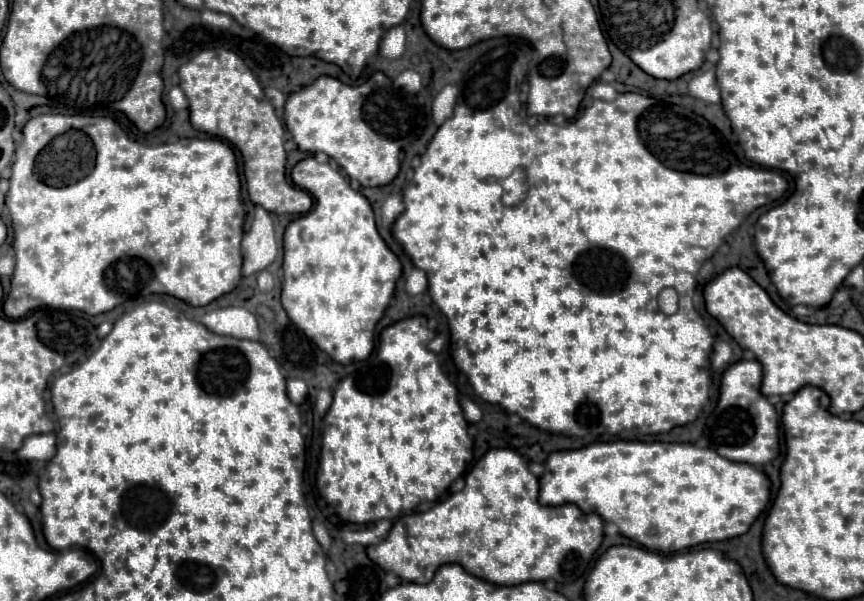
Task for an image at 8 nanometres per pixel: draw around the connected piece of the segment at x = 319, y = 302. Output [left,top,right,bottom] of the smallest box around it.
[282,157,402,365]

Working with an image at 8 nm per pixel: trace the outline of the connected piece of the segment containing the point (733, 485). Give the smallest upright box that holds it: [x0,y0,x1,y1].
[540,441,770,553]

